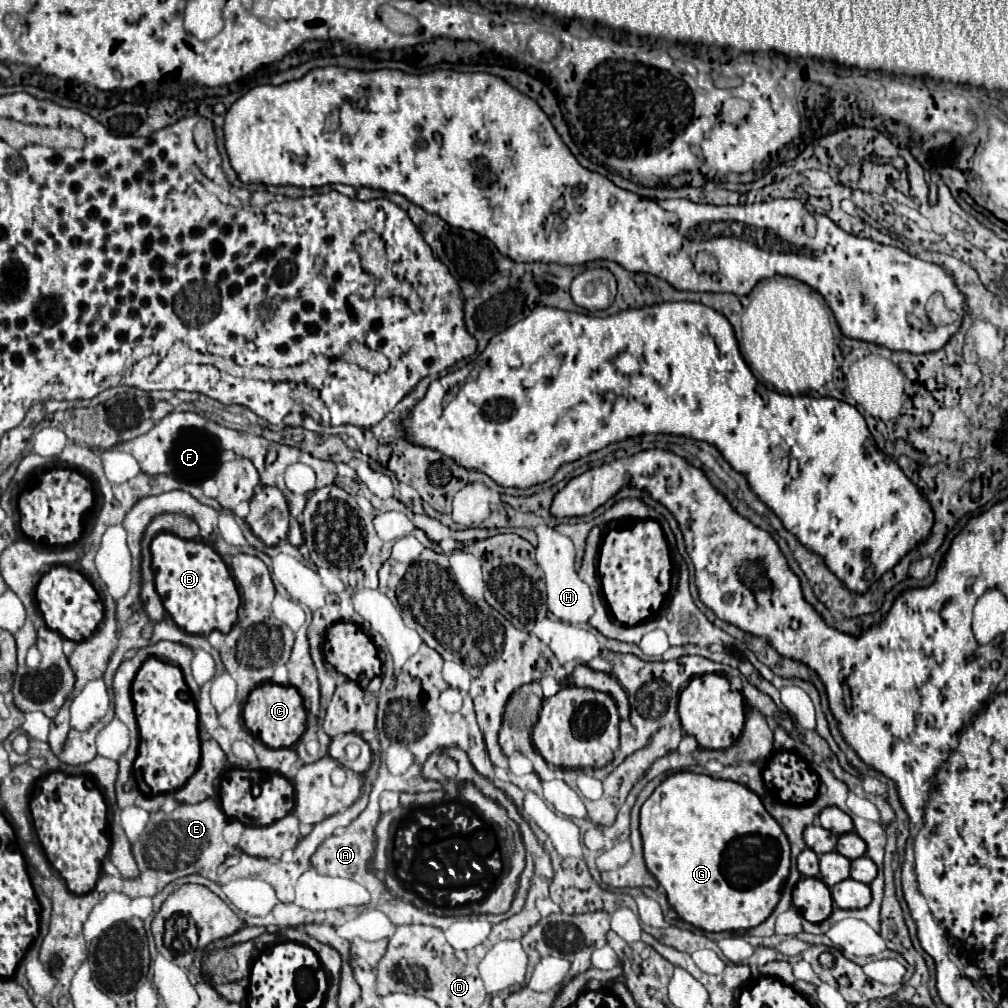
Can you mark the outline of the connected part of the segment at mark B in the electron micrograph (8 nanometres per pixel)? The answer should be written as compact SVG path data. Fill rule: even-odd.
M160 533L154 537L150 553L156 591L164 601L166 613L180 629L194 635L210 635L212 631L226 633L232 629L238 619L240 595L226 563L210 545ZM224 617L228 617L228 621Z

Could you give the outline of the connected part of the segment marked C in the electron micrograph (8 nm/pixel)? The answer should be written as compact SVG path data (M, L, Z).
M262 683L246 699L244 723L252 731L252 735L260 737L260 741L268 747L272 747L272 749L292 747L304 733L304 725L306 725L306 711L302 707L302 697L290 685Z

